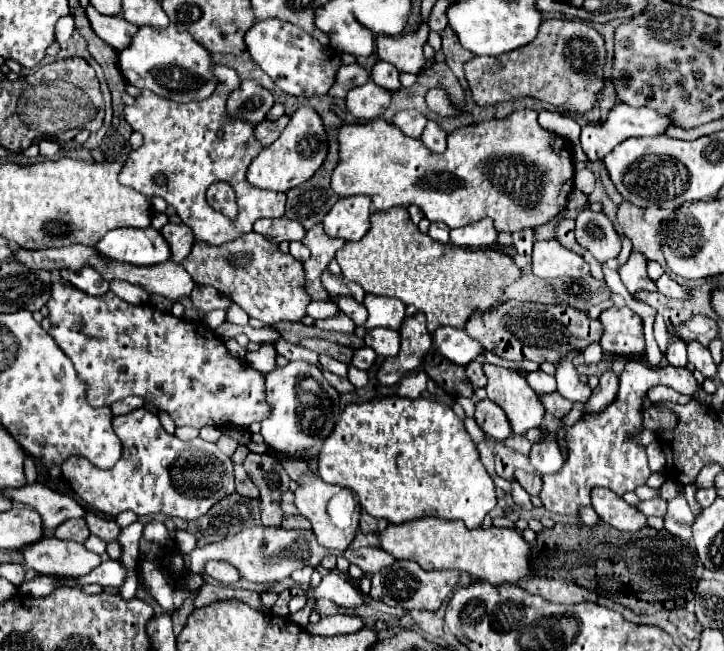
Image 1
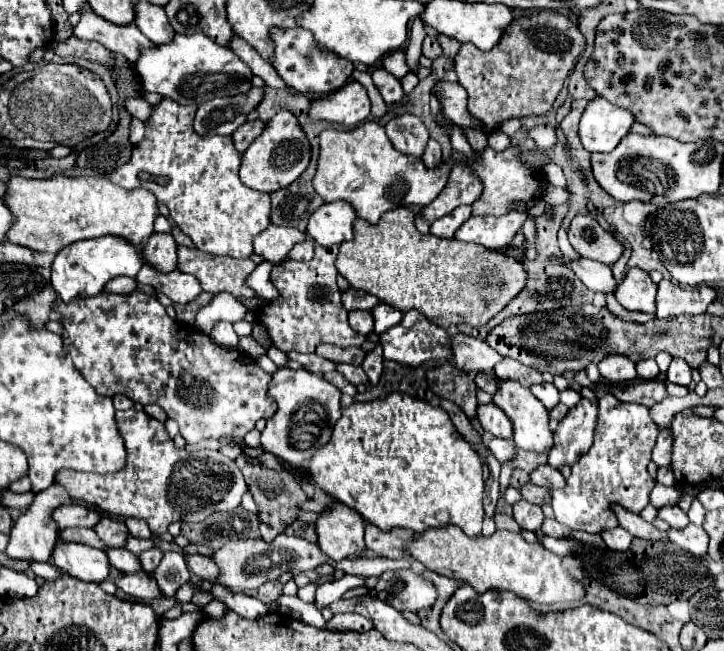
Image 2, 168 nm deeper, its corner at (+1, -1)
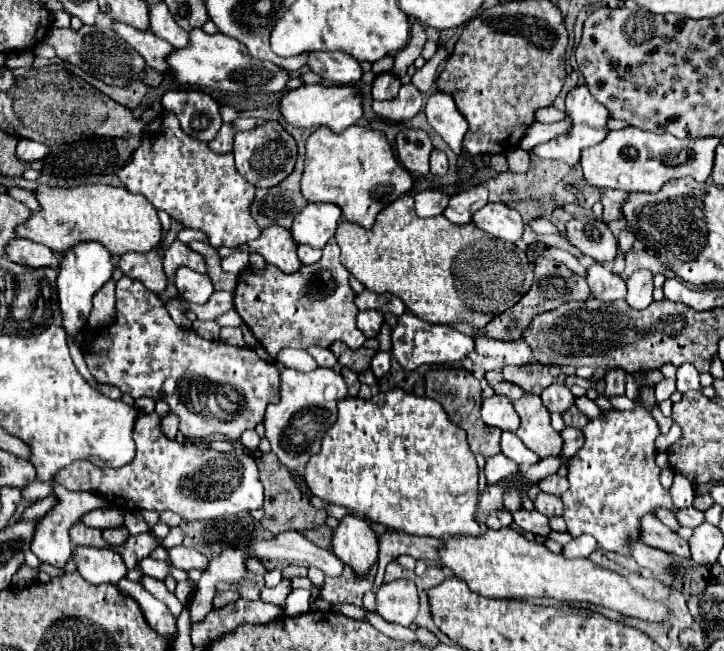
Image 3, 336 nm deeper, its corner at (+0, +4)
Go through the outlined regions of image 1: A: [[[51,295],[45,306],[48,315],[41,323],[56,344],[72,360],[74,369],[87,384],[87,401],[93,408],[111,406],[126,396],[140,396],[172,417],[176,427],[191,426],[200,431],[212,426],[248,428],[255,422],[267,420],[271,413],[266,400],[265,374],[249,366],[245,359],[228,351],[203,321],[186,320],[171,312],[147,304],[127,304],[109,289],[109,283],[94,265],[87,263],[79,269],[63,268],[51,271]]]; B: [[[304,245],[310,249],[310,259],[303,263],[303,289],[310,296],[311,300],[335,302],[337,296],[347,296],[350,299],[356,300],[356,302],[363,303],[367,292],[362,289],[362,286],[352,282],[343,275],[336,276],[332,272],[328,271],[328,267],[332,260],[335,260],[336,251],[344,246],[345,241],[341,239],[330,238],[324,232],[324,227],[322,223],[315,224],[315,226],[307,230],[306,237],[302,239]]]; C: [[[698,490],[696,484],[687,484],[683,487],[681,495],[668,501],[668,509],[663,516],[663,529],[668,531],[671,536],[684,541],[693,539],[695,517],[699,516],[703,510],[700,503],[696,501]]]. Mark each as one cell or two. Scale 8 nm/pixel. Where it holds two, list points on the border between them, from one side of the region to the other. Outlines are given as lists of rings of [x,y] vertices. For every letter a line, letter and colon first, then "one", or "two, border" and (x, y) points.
A: two, border (59, 271), (58, 274), (67, 283), (86, 294), (102, 295), (109, 289)
B: two, border (327, 269), (321, 274), (320, 281), (335, 298)
C: two, border (683, 491), (686, 503), (695, 516)

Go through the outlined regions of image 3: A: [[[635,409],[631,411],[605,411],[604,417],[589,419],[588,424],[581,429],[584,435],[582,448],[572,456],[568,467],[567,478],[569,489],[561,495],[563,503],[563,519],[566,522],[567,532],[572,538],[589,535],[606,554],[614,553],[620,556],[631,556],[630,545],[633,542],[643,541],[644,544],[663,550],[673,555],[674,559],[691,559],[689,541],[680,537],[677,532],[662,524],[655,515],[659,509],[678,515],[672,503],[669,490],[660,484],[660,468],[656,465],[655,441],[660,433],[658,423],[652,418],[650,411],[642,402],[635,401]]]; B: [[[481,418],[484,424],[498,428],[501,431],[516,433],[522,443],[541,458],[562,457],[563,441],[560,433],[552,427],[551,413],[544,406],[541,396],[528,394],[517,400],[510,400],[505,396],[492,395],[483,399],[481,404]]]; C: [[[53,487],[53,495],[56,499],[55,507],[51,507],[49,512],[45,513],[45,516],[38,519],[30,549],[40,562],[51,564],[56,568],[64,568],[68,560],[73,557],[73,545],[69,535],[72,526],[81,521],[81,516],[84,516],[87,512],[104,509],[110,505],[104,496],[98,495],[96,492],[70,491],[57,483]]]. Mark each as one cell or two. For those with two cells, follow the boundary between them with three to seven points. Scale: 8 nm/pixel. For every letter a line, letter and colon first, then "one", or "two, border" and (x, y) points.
A: two, border (654, 514), (646, 513), (640, 519), (641, 540)
B: two, border (513, 401), (512, 405), (520, 421), (515, 430), (516, 432)
C: one

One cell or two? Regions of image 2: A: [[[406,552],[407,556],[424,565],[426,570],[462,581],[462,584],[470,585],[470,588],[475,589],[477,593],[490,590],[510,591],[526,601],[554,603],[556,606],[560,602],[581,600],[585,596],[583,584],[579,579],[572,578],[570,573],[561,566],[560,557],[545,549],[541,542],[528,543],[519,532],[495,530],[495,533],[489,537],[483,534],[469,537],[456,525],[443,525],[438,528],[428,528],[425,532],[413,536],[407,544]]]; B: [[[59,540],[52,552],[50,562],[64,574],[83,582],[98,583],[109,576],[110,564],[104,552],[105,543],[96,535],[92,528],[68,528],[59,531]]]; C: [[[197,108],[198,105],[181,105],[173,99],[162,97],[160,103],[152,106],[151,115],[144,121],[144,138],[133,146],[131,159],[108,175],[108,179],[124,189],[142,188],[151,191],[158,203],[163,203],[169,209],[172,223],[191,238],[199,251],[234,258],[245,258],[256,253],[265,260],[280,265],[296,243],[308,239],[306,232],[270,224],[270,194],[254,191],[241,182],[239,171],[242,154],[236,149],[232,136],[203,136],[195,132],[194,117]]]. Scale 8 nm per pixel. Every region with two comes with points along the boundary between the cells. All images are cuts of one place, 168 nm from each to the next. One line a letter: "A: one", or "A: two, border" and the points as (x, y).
A: one
B: two, border (59, 540), (81, 542), (103, 550)
C: two, border (269, 224), (253, 238), (252, 246), (254, 252)

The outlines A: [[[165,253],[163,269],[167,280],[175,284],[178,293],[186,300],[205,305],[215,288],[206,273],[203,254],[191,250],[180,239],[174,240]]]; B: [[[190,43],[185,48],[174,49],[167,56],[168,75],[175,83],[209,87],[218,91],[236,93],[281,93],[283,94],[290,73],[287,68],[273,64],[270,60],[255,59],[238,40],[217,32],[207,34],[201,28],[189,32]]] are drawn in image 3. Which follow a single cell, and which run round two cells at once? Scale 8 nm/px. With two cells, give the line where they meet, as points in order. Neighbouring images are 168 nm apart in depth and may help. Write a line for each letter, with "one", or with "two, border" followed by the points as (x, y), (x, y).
A: two, border (205, 273), (187, 266), (180, 266), (174, 272), (172, 281)
B: one

